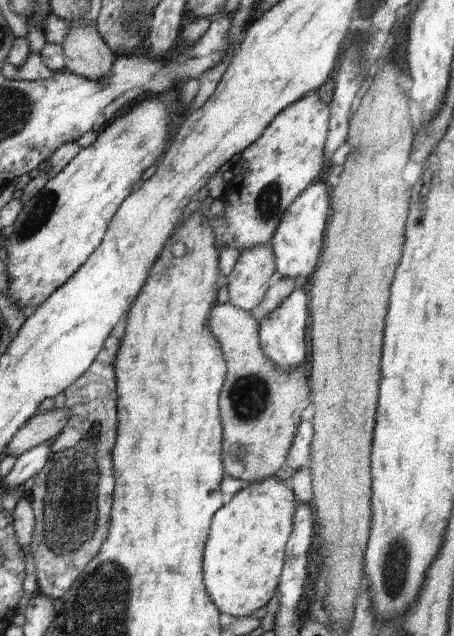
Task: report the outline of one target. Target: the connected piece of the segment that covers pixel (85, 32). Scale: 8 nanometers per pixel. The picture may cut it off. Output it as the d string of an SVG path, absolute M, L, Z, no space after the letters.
M89 18L68 23L69 34L62 44L65 68L94 83L102 83L111 76L118 56L102 41Z

